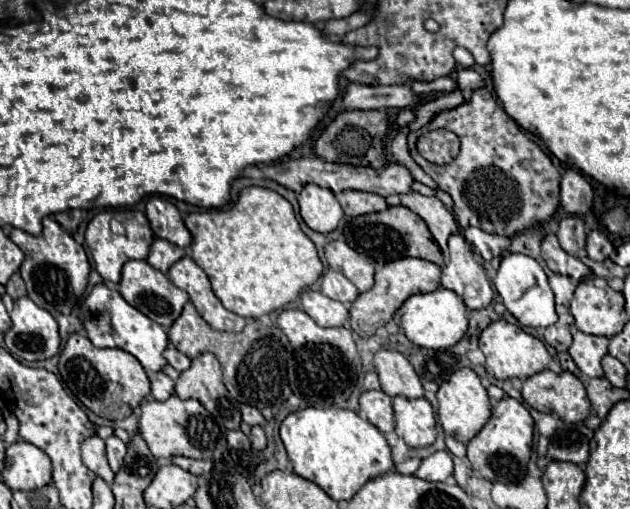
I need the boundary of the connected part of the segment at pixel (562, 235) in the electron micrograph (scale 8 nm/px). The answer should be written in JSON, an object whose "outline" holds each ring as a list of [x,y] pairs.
{"outline":[[[567,217],[567,219],[563,219],[559,223],[557,237],[559,237],[561,247],[569,255],[577,255],[579,249],[585,249],[585,239],[587,239],[585,221],[581,217]]]}

